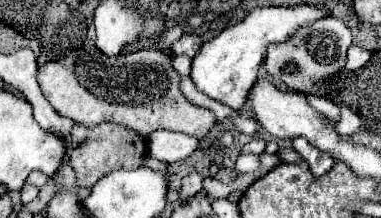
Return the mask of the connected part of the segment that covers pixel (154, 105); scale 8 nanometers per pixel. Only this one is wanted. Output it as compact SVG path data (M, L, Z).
M80 46L70 52L62 60L46 62L36 72L38 84L46 96L46 100L54 106L60 116L66 116L74 122L82 124L102 124L102 120L116 120L116 124L126 124L142 132L142 136L150 136L154 130L174 130L190 134L198 140L206 140L208 134L218 124L218 118L212 110L190 104L180 90L180 74L172 68L172 54L160 52L156 48L142 48L134 52L120 52L118 56L106 56L96 46Z

